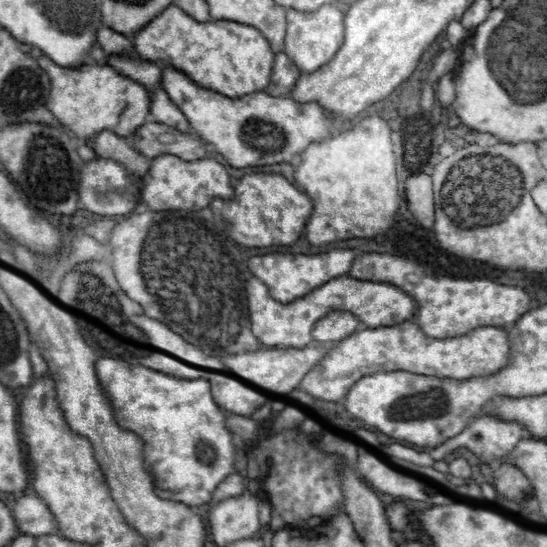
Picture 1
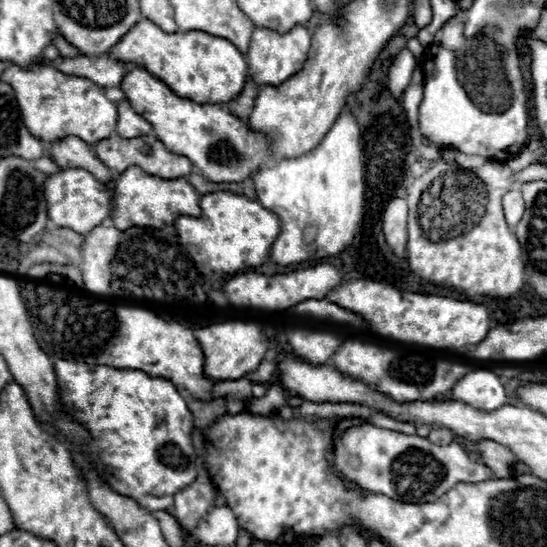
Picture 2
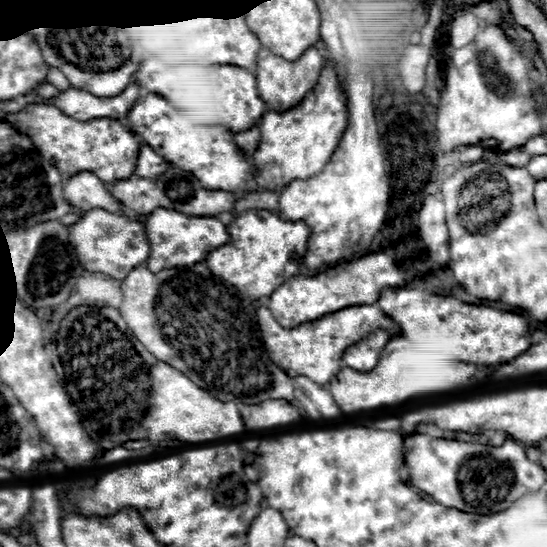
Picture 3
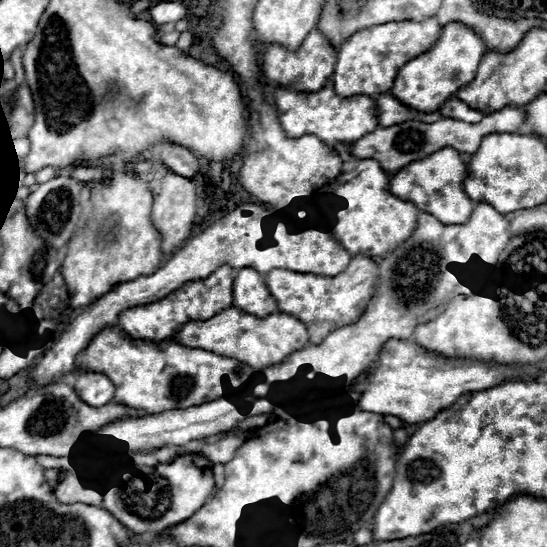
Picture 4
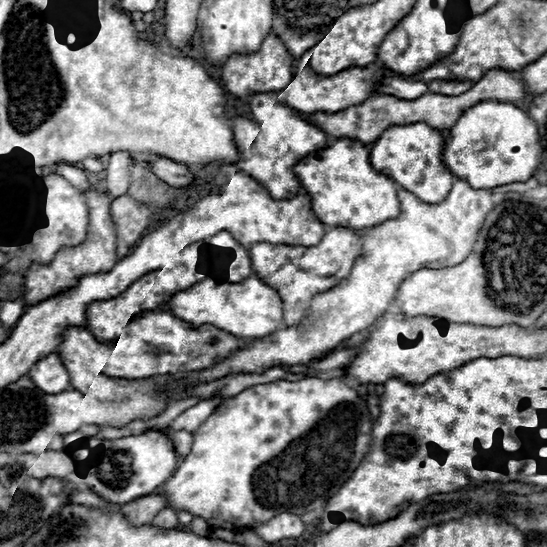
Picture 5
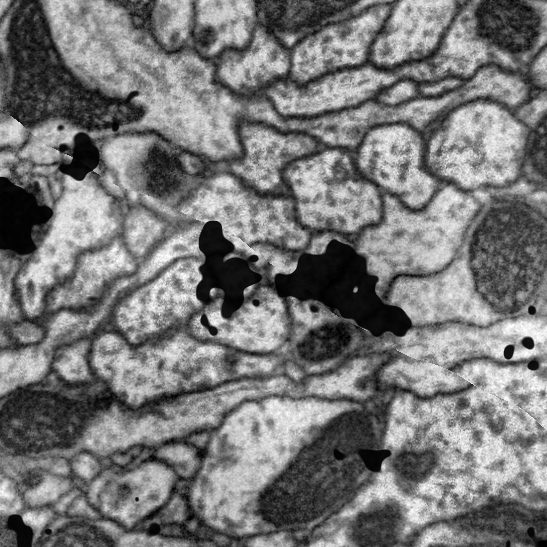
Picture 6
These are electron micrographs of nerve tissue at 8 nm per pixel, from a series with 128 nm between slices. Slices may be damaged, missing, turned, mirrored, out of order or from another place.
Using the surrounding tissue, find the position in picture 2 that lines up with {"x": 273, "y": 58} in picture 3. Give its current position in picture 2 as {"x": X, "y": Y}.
{"x": 263, "y": 38}

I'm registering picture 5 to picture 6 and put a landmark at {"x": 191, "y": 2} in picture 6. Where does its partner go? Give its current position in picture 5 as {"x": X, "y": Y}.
{"x": 196, "y": 20}

